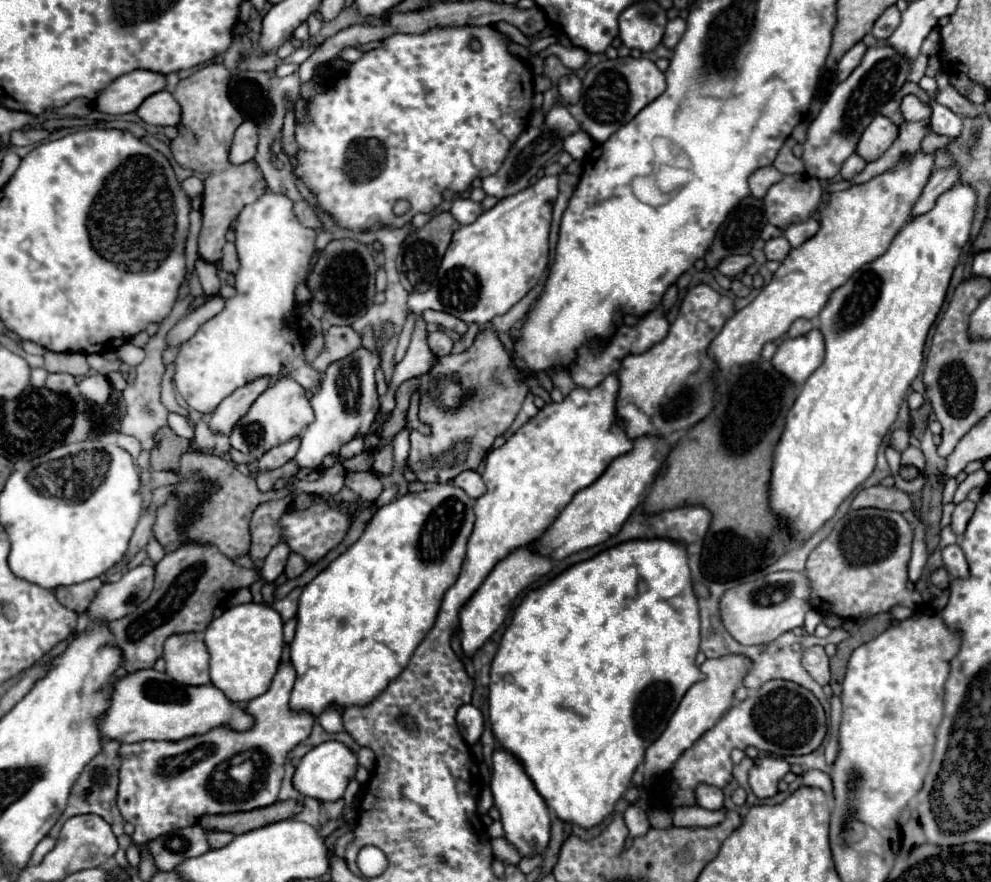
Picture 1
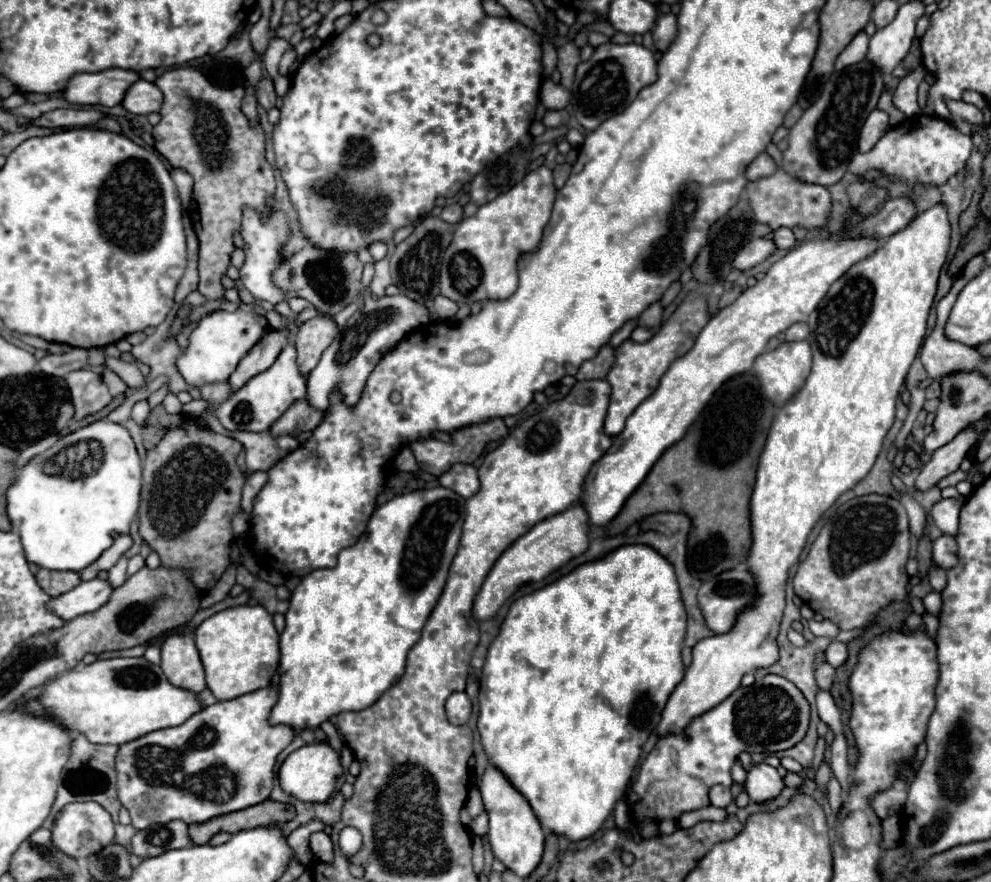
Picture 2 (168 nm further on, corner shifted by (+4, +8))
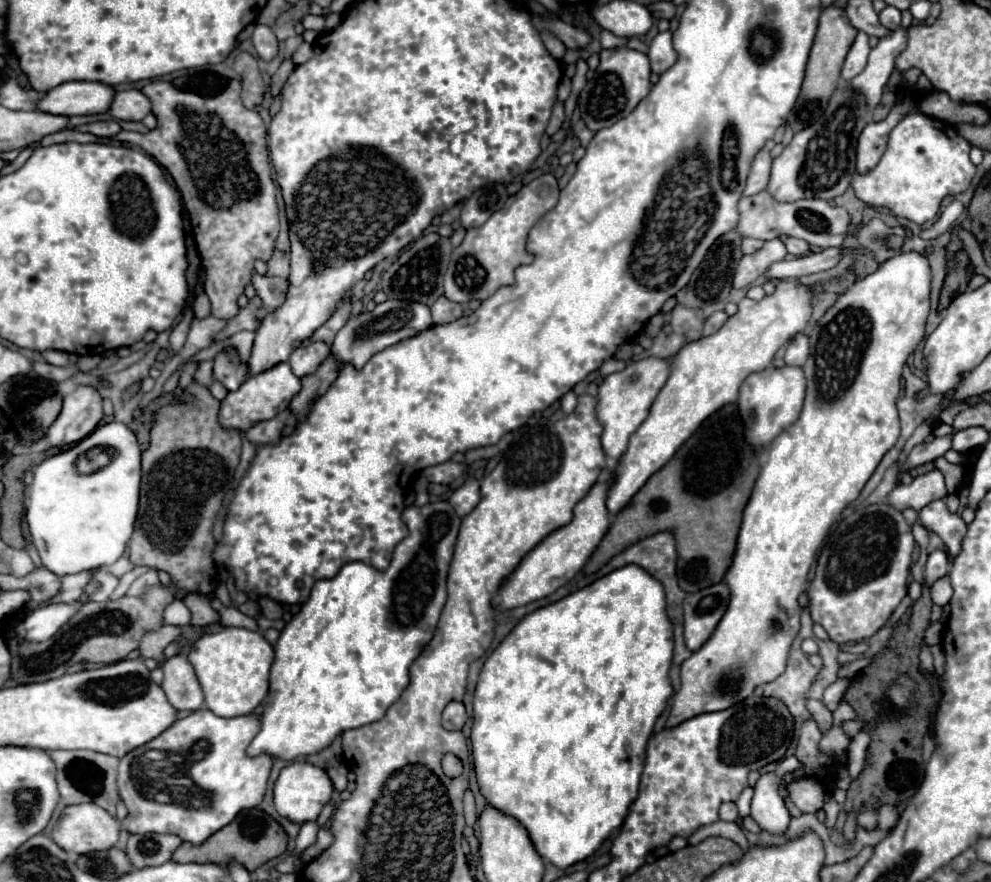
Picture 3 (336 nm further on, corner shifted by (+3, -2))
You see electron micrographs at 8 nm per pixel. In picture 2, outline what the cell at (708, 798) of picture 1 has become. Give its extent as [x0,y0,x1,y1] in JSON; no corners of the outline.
[709,786,733,808]

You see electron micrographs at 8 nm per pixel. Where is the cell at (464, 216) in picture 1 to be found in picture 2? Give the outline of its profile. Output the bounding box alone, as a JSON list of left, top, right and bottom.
[441,204,463,224]

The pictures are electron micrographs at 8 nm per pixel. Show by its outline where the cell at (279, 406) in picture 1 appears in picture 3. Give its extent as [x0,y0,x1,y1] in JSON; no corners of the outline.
[220,362,300,432]

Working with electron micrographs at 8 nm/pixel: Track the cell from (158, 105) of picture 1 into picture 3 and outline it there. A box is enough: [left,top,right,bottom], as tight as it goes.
[108,90,152,122]

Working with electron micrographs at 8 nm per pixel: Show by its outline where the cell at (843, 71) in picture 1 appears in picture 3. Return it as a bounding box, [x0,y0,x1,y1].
[842,32,870,80]

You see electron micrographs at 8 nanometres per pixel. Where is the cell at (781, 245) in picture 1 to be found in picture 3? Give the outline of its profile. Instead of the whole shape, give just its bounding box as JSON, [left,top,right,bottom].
[784,238,810,256]

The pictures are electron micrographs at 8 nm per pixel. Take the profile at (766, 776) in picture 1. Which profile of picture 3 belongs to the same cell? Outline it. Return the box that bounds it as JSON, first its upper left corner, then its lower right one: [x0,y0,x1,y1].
[752,772,790,834]

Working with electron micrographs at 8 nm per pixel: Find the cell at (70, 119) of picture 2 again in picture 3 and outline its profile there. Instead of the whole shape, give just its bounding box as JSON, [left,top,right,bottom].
[78,120,122,136]

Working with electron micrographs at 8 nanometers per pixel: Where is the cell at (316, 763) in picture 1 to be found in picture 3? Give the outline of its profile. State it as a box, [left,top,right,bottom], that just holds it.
[274,762,332,824]

